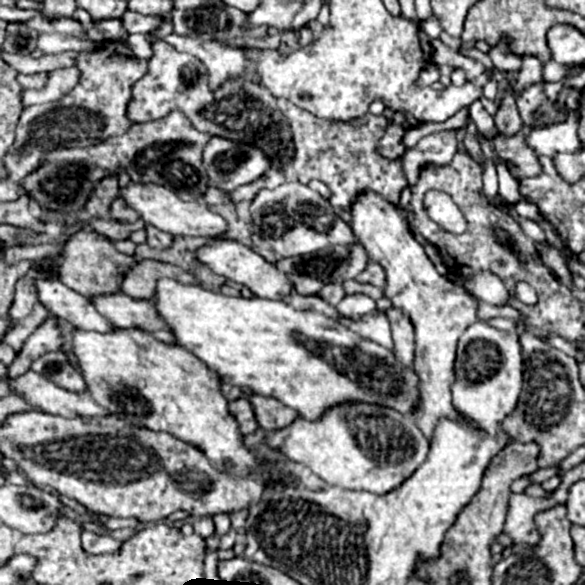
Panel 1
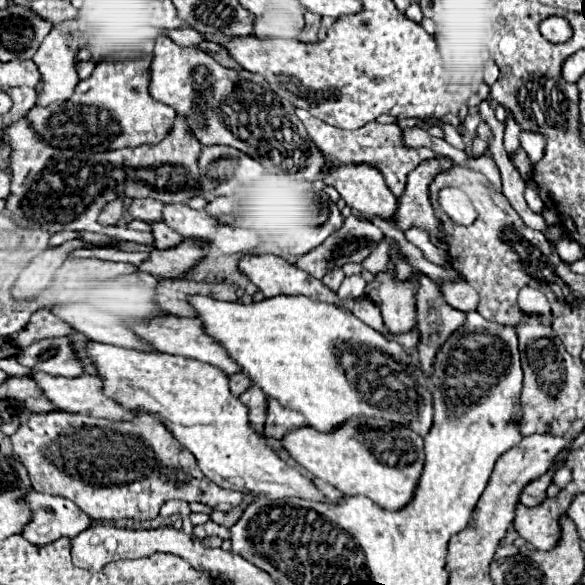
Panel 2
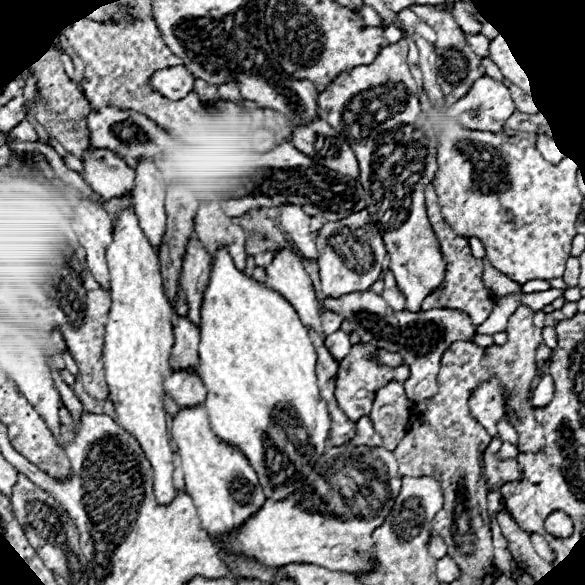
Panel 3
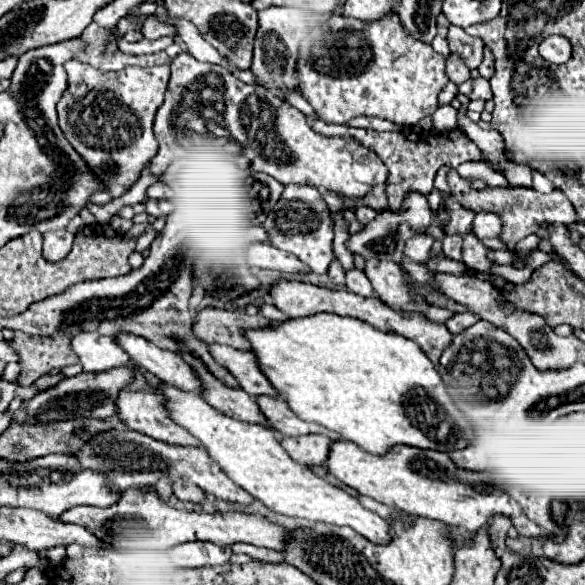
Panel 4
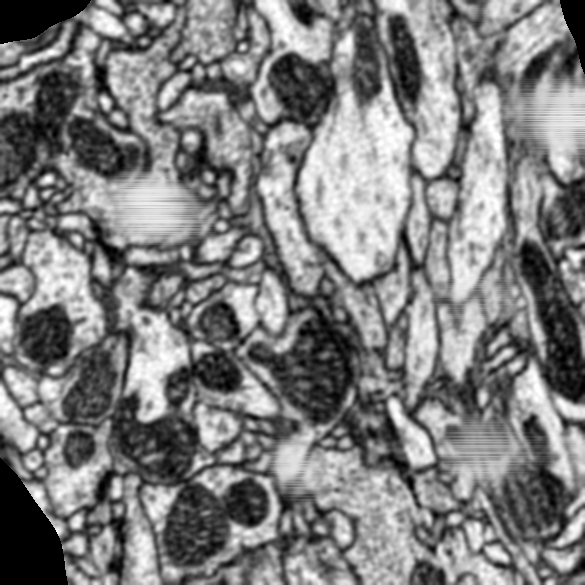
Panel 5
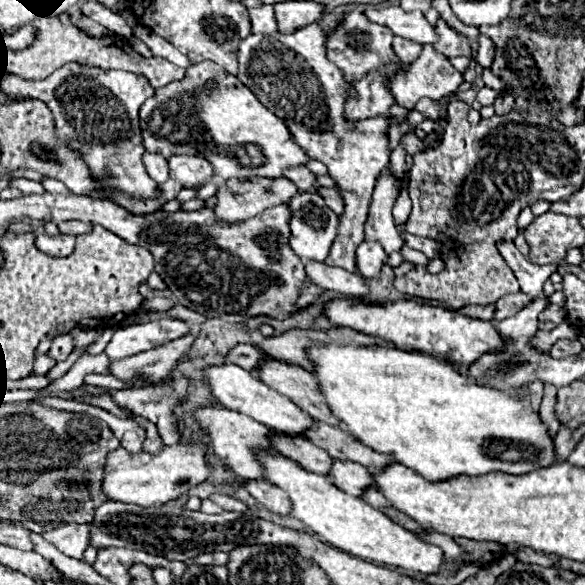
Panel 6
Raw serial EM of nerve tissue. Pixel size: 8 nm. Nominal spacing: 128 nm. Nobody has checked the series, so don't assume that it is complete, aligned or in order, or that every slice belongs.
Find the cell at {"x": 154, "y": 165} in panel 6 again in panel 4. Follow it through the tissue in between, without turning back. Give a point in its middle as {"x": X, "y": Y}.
{"x": 157, "y": 191}

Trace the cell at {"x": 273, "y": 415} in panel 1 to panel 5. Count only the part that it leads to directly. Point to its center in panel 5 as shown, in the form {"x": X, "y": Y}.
{"x": 441, "y": 194}

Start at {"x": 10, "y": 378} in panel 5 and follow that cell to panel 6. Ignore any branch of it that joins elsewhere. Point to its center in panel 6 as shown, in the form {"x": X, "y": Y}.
{"x": 291, "y": 14}

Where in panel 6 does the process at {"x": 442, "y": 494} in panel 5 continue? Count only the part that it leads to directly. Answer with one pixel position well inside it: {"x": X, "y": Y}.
{"x": 62, "y": 346}

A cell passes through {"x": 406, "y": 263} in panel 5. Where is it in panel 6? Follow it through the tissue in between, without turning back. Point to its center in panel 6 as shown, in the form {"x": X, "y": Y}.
{"x": 295, "y": 384}

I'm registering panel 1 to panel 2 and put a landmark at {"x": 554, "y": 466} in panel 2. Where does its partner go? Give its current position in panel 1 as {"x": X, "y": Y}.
{"x": 555, "y": 467}

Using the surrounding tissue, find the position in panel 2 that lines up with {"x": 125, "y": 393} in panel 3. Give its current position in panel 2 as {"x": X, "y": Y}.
{"x": 251, "y": 483}

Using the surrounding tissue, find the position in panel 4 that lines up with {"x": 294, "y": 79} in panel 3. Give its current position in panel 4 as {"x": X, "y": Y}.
{"x": 130, "y": 154}

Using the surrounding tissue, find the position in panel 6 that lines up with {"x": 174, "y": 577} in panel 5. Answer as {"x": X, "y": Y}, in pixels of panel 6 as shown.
{"x": 61, "y": 79}

